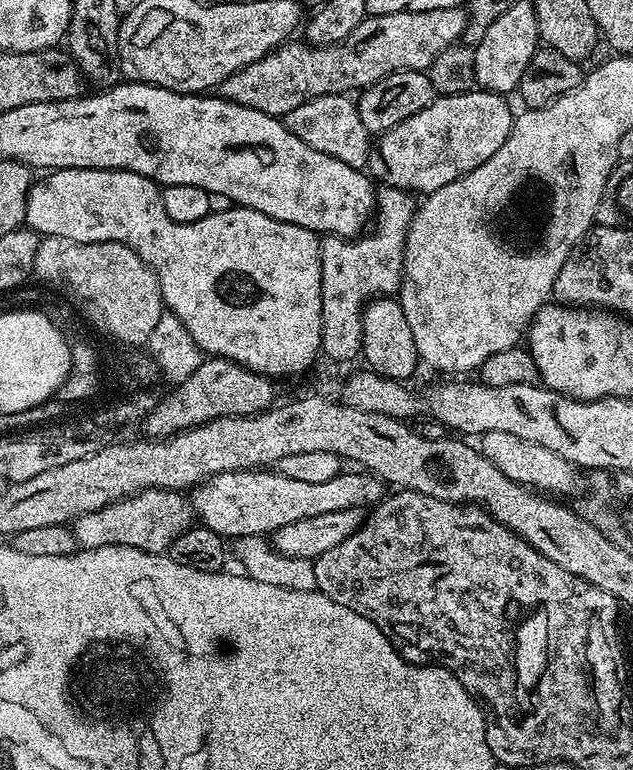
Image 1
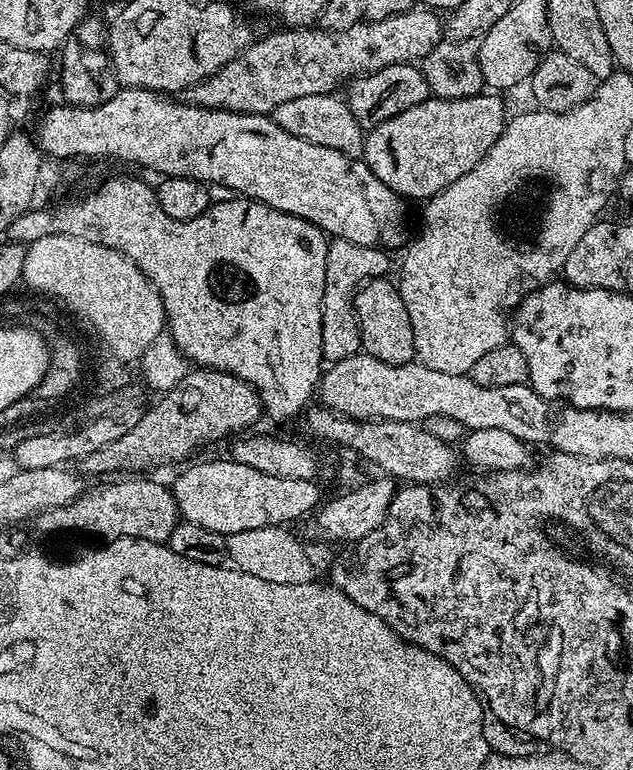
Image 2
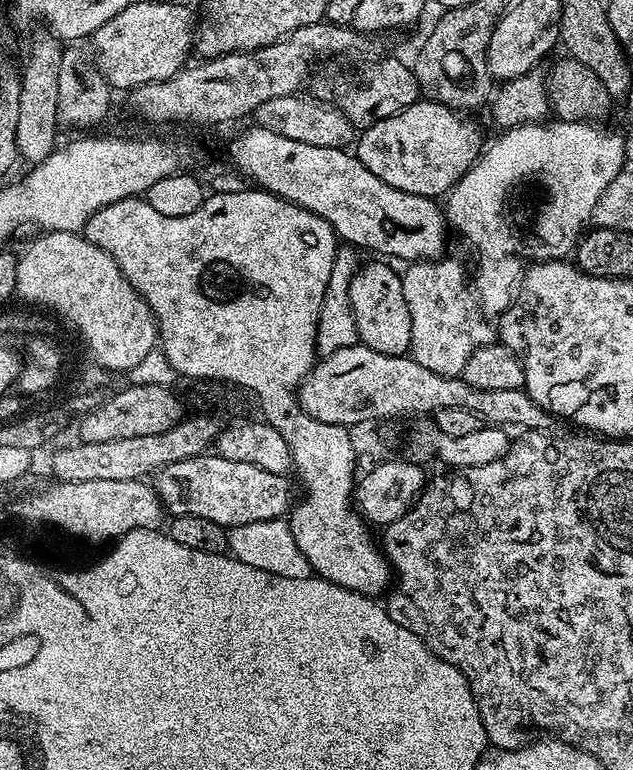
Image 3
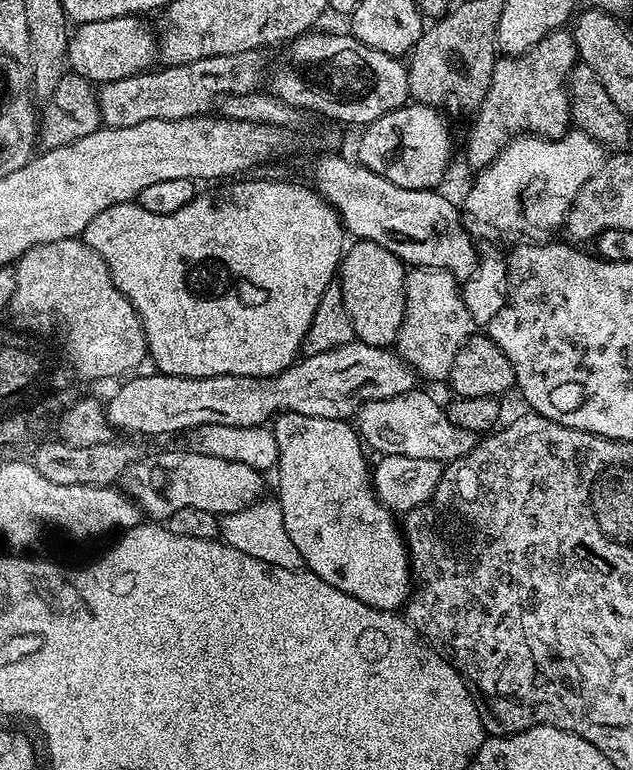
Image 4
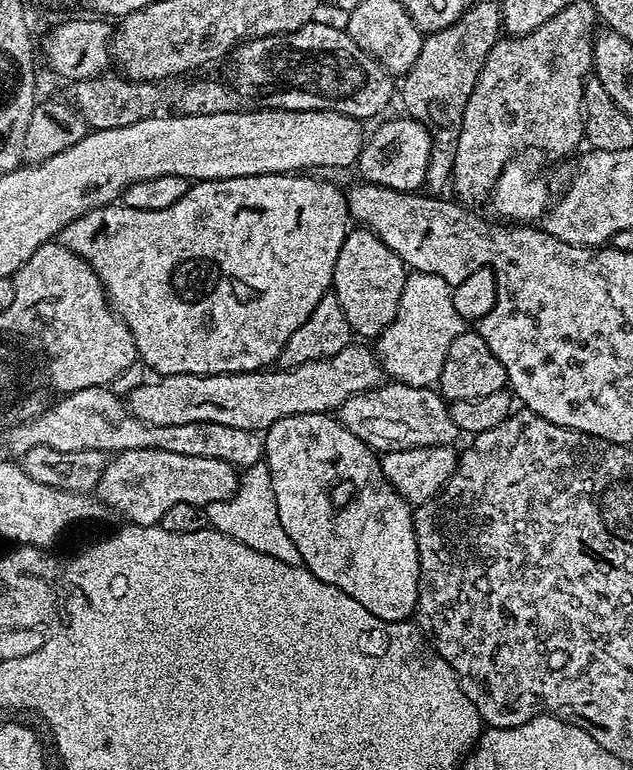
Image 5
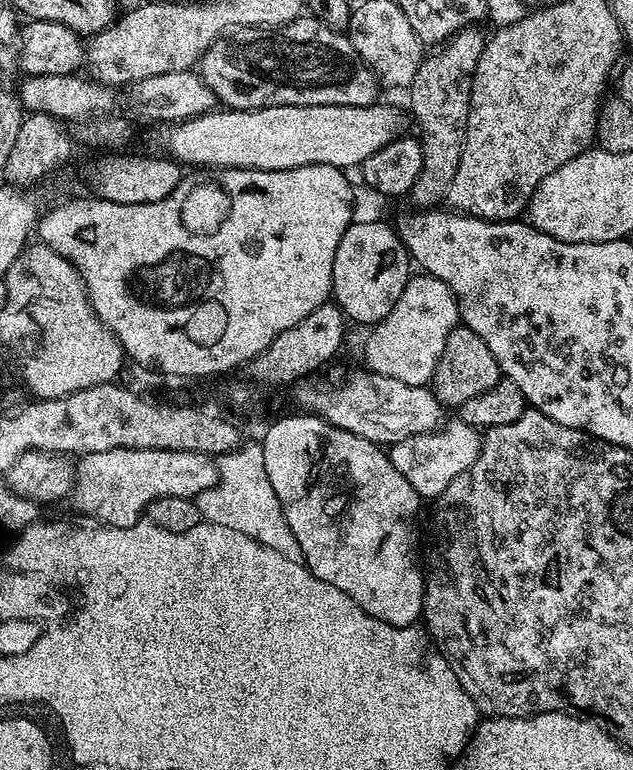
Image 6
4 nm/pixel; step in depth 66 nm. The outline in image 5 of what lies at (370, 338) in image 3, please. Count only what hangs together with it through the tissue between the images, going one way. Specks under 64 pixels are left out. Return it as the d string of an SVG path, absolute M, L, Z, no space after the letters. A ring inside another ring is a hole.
M363 226L349 231L342 242L342 250L338 250L338 262L334 262L330 291L338 298L342 311L346 313L346 322L350 322L357 337L378 337L390 322L394 322L394 314L398 314L398 306L402 302L402 286L409 275L404 259L390 250L378 234Z

